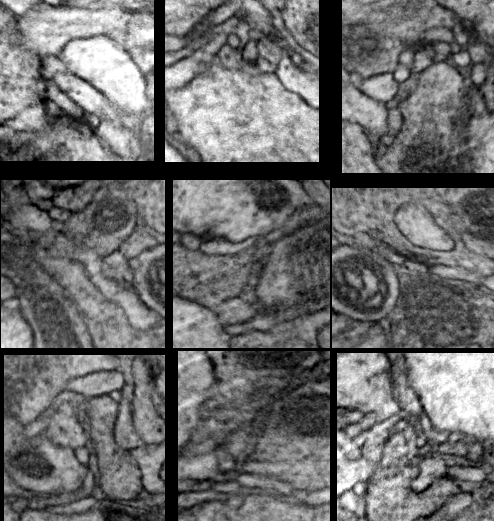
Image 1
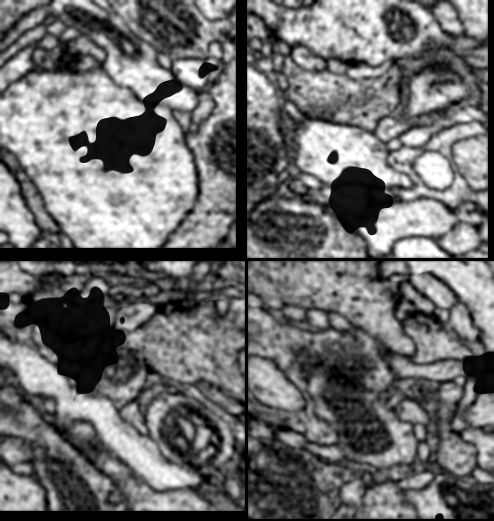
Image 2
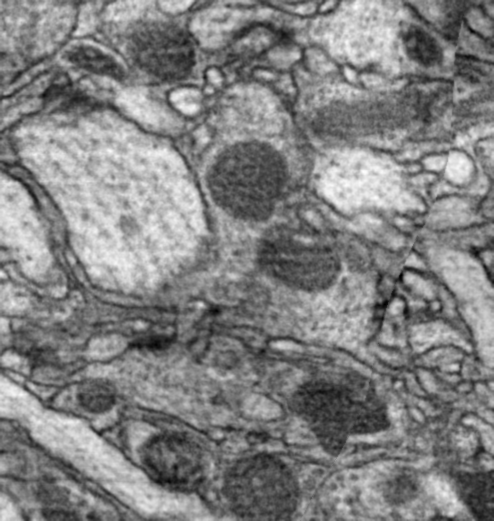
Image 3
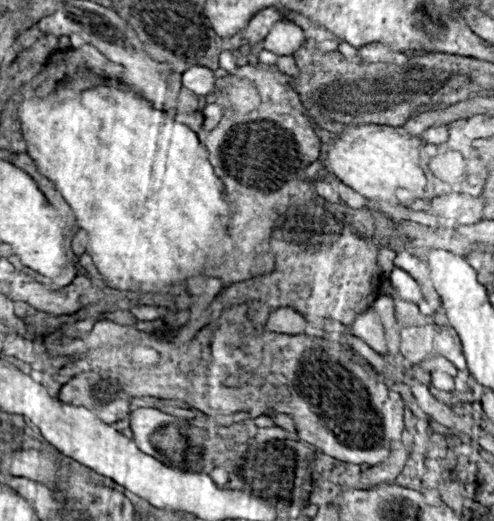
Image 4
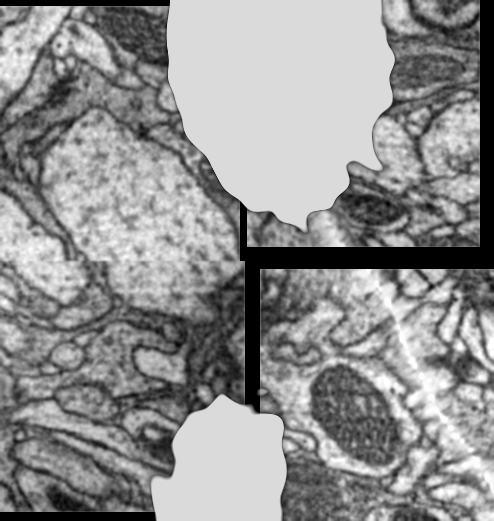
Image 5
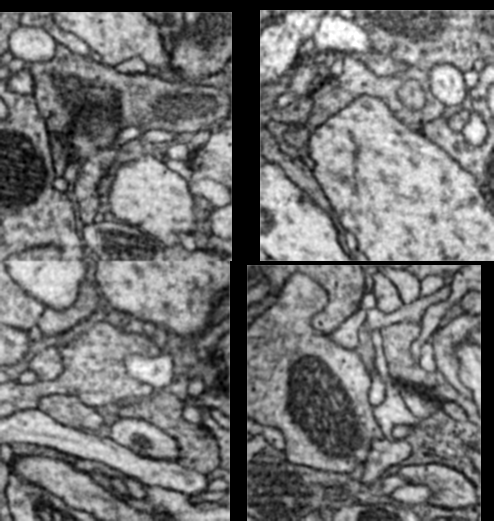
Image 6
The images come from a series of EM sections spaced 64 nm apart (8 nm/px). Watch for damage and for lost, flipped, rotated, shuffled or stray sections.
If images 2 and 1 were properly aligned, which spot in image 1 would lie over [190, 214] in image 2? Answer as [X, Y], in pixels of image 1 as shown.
[215, 412]

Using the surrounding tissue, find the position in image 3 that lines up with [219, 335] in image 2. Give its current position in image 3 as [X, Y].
[200, 370]

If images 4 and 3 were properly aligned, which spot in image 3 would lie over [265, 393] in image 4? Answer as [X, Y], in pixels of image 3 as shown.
[258, 411]

